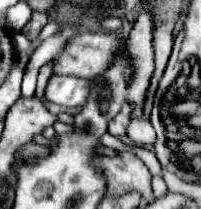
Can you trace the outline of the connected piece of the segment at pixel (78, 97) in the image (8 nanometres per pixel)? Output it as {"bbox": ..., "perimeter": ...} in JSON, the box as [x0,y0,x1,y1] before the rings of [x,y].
{"bbox":[46,76,90,106],"perimeter":[[[52,76],[46,86],[46,98],[62,106],[84,106],[90,94],[90,80],[76,76]]]}

